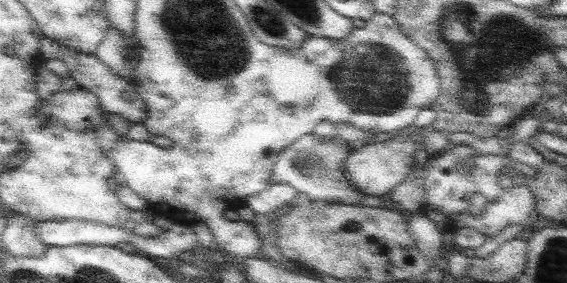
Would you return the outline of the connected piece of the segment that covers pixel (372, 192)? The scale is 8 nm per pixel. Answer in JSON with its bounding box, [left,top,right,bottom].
[344,134,415,196]

